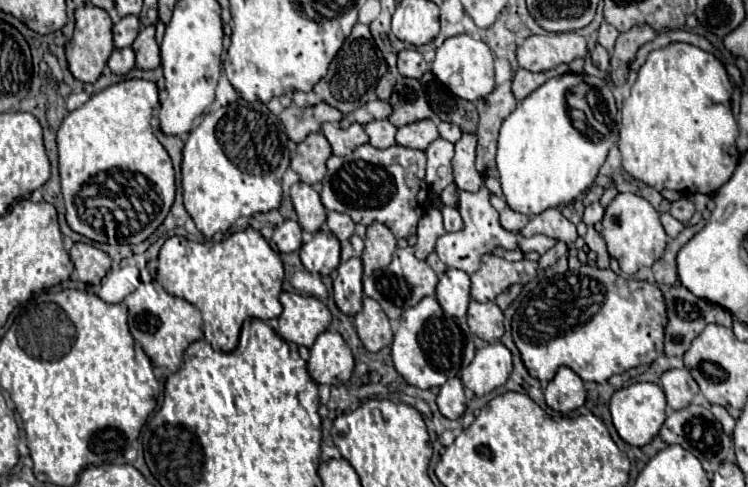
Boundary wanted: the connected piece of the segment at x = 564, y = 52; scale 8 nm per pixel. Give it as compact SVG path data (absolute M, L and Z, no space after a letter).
M578 33L532 35L518 47L518 65L528 71L548 71L586 55L586 39Z

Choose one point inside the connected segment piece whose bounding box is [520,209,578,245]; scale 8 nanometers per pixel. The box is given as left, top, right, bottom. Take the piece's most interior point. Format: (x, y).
(552, 223)

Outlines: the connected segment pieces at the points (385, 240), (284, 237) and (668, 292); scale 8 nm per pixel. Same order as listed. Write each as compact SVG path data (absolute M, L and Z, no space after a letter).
M382 223L368 225L366 249L362 255L364 275L374 273L376 269L388 267L394 251L396 251L396 237L392 235L392 231Z
M292 219L284 221L284 225L280 225L280 227L274 229L272 243L274 243L274 247L280 253L298 251L300 245L302 245L302 229L300 229L300 225L296 221L292 221Z
M680 283L672 285L672 287L664 287L664 299L666 299L666 307L668 307L668 325L666 325L666 339L664 339L664 353L666 355L684 355L692 343L692 339L696 335L702 333L702 329L710 323L716 325L724 325L724 327L732 327L732 317L728 311L724 311L722 307L700 299L696 295L692 295L686 287L682 287Z

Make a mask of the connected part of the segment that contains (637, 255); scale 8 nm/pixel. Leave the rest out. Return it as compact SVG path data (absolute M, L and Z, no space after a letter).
M636 193L616 195L616 199L606 207L602 225L602 237L606 239L608 253L620 263L620 269L628 275L634 275L640 267L652 267L652 263L660 259L664 253L668 235L660 225L658 211Z

